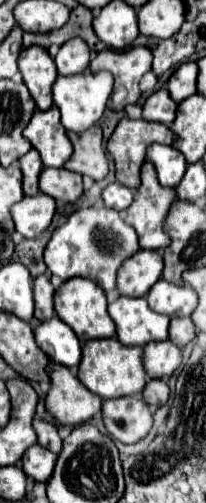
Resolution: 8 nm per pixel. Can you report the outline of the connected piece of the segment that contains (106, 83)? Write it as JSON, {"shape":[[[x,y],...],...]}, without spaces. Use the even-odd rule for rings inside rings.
{"shape":[[[84,72],[84,74],[74,74],[74,76],[60,76],[54,82],[52,94],[54,94],[54,104],[62,112],[64,128],[72,130],[72,132],[84,132],[90,126],[94,126],[106,110],[108,98],[112,94],[112,82],[114,80],[112,80],[110,72],[98,72],[98,74]]]}

